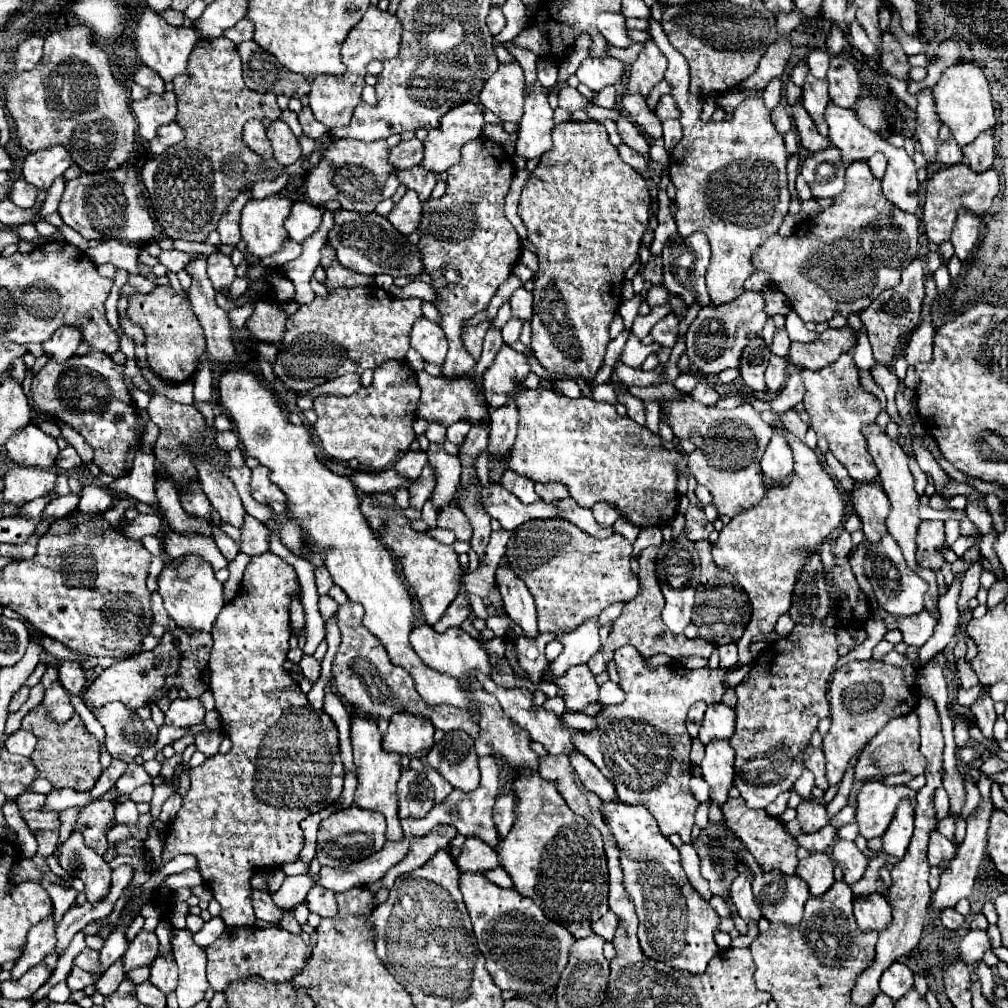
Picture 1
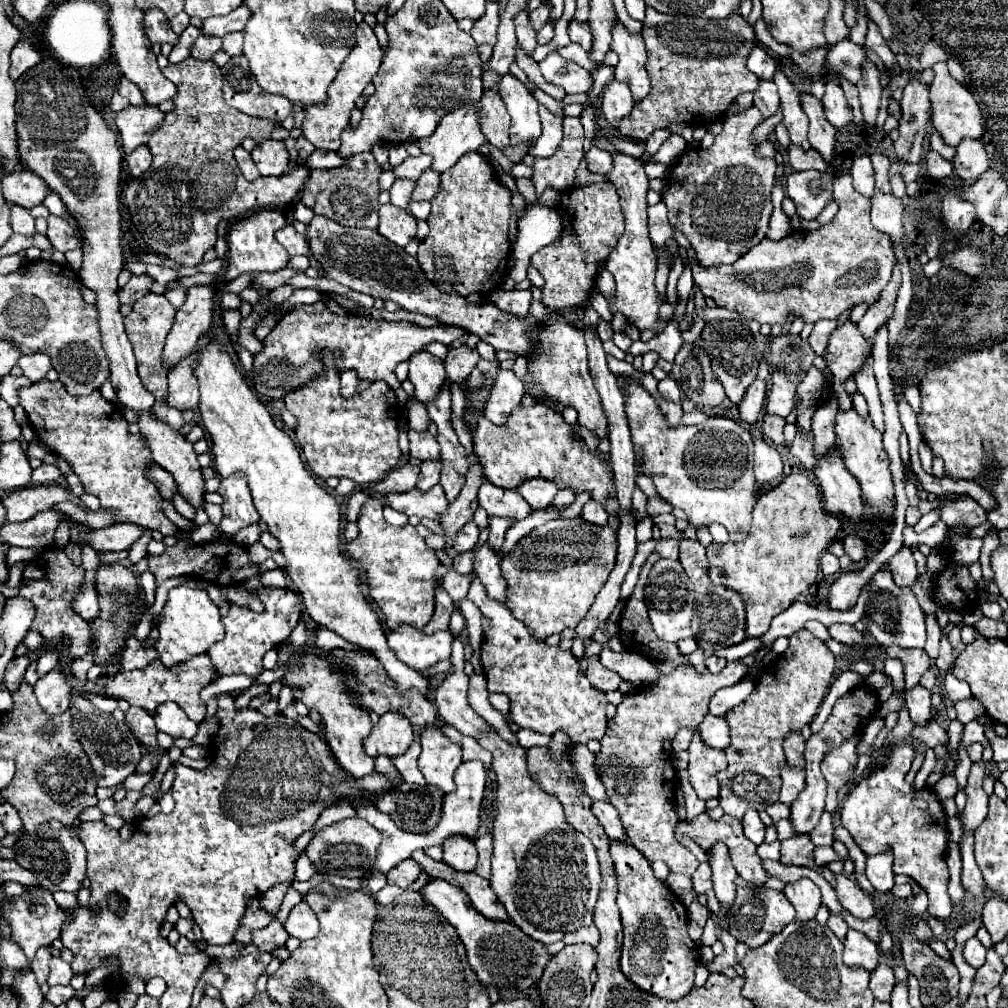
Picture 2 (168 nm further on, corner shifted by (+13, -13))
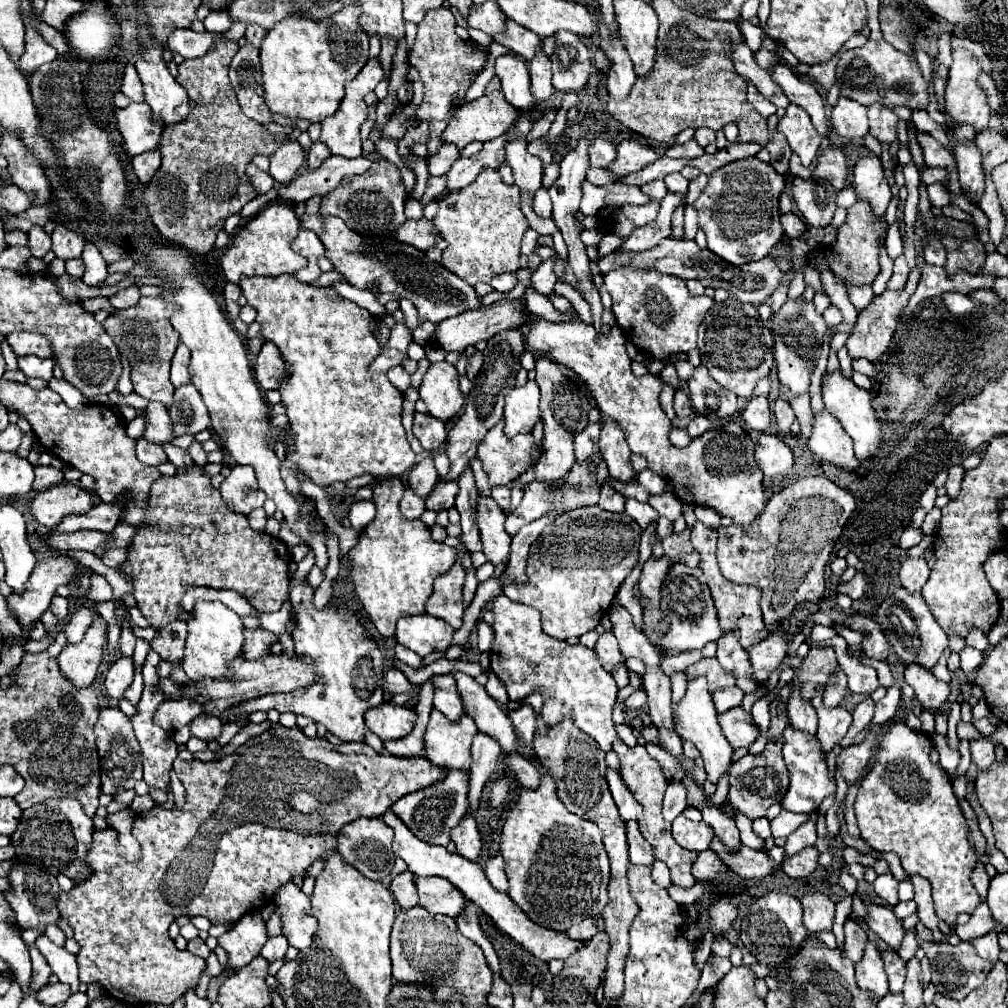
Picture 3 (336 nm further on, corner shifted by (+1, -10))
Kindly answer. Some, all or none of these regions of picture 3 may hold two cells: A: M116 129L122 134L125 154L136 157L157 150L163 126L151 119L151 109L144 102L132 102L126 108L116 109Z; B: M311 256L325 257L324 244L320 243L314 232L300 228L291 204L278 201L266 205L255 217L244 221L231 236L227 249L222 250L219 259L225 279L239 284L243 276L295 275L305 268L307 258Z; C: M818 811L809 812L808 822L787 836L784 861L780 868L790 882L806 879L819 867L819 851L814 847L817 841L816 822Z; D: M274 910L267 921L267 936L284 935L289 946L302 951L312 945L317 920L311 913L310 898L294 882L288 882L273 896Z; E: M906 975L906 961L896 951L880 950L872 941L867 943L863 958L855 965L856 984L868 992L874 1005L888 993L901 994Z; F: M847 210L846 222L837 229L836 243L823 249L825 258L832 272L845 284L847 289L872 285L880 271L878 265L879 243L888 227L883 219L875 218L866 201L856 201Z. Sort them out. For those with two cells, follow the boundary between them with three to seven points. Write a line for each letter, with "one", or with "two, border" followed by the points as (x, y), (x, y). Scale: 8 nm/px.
A: one
B: two, border (300, 228), (291, 241), (290, 246), (306, 259)
C: two, border (813, 847), (803, 847), (784, 861)
D: two, border (274, 908), (279, 915), (281, 934)
E: two, border (881, 950), (879, 956), (882, 960), (889, 992)
F: one

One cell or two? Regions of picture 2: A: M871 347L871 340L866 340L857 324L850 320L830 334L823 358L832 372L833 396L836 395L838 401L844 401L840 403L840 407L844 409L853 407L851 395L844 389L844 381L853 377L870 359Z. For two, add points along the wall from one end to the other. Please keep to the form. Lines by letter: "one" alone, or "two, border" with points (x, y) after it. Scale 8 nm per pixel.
A: one

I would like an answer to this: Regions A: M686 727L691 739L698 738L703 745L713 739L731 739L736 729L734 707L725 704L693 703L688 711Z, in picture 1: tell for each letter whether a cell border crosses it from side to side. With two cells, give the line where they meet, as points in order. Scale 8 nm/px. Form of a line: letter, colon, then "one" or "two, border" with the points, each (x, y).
A: two, border (708, 705), (696, 734), (698, 737)

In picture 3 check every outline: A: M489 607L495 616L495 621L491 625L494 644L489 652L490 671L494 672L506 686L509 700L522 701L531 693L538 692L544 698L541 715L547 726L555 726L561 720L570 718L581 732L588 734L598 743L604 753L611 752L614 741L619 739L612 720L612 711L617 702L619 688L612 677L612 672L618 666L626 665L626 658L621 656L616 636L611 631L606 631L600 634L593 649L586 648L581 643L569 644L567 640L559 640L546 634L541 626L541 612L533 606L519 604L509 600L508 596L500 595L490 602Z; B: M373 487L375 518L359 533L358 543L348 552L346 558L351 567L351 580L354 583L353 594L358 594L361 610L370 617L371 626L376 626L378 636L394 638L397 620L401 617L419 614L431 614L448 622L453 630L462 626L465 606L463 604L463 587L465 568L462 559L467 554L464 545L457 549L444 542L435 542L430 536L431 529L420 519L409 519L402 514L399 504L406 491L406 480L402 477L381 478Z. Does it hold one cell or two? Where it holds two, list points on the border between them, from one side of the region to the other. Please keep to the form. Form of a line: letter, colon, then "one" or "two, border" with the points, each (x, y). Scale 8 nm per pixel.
A: two, border (593, 649), (599, 663), (611, 673)
B: two, border (457, 549), (454, 565), (432, 584), (431, 593), (425, 601), (425, 612)

